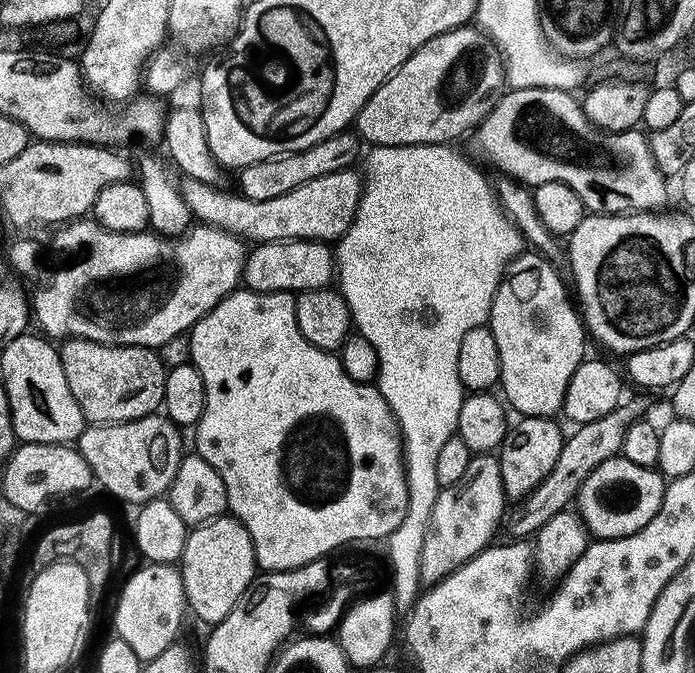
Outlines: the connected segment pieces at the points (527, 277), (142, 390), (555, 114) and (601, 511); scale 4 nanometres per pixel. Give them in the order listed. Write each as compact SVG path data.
M525 251L509 264L507 274L500 280L492 303L490 327L494 342L498 342L499 387L504 388L503 399L520 410L524 416L555 417L562 409L566 388L574 377L574 372L586 359L586 329L581 313L573 301L572 304L568 301L569 289L566 284L564 289L559 274L552 268L555 268L553 261L545 259L535 251Z
M69 338L58 351L66 382L70 382L70 394L74 394L89 425L126 423L149 416L163 405L166 364L160 361L157 349Z
M512 88L505 91L490 110L488 117L471 133L472 144L486 159L493 160L504 171L502 173L507 174L515 181L519 181L522 185L535 186L546 182L562 182L566 186L570 186L570 190L574 190L574 194L578 194L578 198L582 198L585 209L589 213L623 214L626 212L650 212L659 209L663 205L660 203L668 196L669 181L658 170L654 158L650 154L648 136L640 130L605 132L603 128L594 126L594 122L590 122L590 118L586 118L583 103L577 97L575 100L574 97L575 95L572 92L564 92L561 88Z
M622 454L602 462L583 480L574 504L589 535L599 540L628 537L650 522L661 508L665 477L657 470L638 466Z

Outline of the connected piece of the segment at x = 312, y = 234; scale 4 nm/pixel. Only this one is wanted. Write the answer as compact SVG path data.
M343 168L334 174L322 174L322 178L310 178L278 198L266 198L266 202L254 202L239 194L231 196L215 184L185 179L180 193L186 198L188 208L200 224L221 228L231 236L248 242L265 240L322 240L335 242L346 234L356 216L362 191L362 176L352 168Z

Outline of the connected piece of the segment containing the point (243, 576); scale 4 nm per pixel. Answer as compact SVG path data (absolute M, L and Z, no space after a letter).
M231 514L197 524L189 531L186 546L178 561L184 599L187 607L207 626L214 626L238 606L238 598L246 594L250 582L258 574L254 542L250 530Z

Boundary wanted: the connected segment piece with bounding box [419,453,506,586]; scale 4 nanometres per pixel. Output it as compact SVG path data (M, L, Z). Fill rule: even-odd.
M491 453L473 455L466 473L453 486L441 488L430 512L426 536L423 538L419 562L420 580L431 586L448 576L458 566L483 552L495 539L494 534L503 523L506 497L501 482L499 459Z

